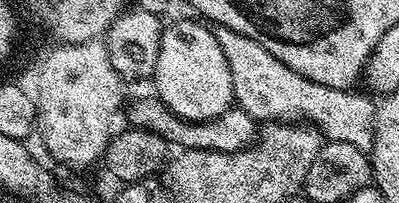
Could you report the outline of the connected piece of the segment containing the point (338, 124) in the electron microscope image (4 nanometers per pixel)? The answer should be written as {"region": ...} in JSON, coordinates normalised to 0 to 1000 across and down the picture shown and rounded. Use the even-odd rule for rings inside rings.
{"region":[[[541,133],[539,158],[541,197],[556,227],[576,320],[584,483],[612,552],[627,557],[657,606],[757,591],[792,626],[820,690],[872,700],[912,749],[930,739],[942,557],[937,498],[930,502],[890,448],[797,419],[737,360],[632,187],[564,133]]]}

